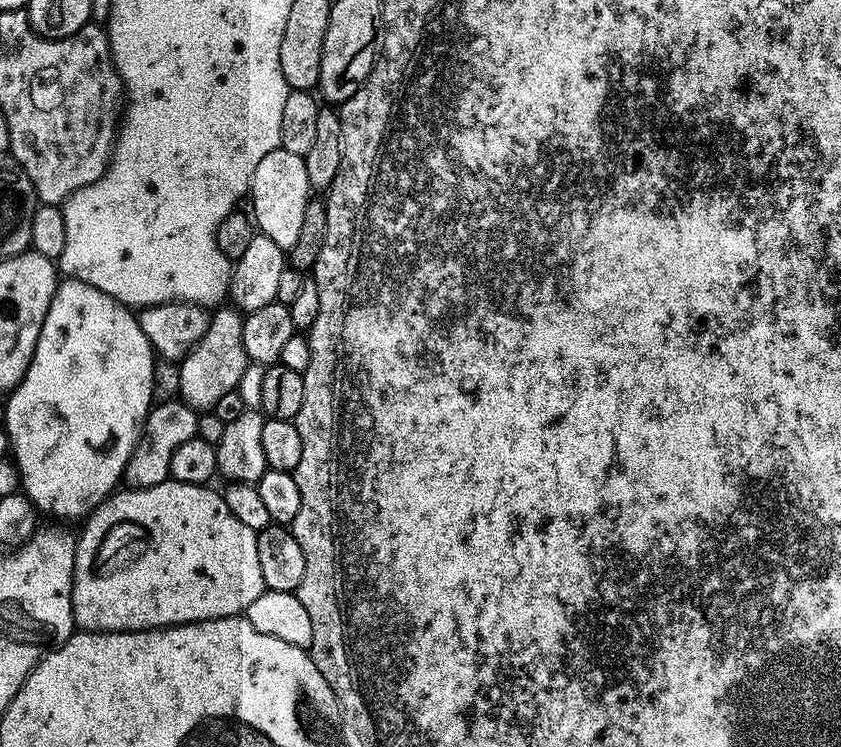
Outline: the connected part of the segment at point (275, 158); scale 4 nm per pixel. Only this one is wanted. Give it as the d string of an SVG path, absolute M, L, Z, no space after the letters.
M278 147L270 150L254 170L250 195L254 202L254 224L259 235L270 238L278 247L291 250L304 232L304 211L308 208L310 189L303 156Z

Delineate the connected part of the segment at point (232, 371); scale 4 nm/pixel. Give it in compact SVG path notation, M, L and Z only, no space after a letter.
M221 306L211 313L208 329L191 352L179 361L181 386L179 399L197 413L215 409L218 398L237 391L242 374L249 366L249 358L242 346L241 313L232 306Z

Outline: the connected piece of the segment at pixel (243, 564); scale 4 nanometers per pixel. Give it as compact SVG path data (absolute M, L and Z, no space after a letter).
M169 478L158 486L117 490L103 504L93 508L84 522L84 533L81 531L76 541L76 561L72 575L72 619L77 629L86 632L146 632L177 624L201 624L204 620L247 613L250 602L254 602L254 598L266 591L262 566L258 562L257 532L250 530L250 526L238 522L238 518L230 514L230 506L226 506L223 495L217 489L215 492L212 486L187 484Z

